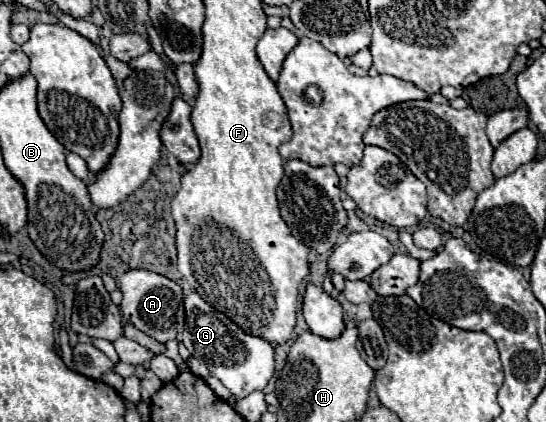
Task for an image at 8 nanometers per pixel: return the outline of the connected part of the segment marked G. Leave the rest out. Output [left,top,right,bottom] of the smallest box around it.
[181,292,275,398]

